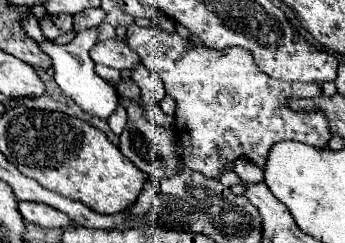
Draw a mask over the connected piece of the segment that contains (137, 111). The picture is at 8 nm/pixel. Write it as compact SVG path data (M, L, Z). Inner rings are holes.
M121 97L119 102L125 108L128 115L128 122L126 122L126 128L122 130L120 134L120 150L126 158L130 158L132 164L136 164L140 170L145 172L149 179L152 181L162 180L174 175L178 170L178 161L176 158L176 138L174 138L174 130L168 130L168 128L162 128L158 124L154 124L144 108L138 104L138 102ZM150 158L156 158L150 166Z

